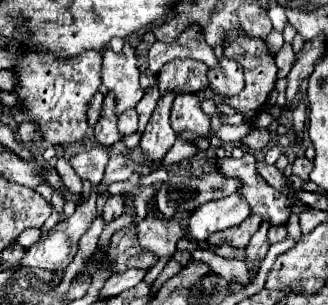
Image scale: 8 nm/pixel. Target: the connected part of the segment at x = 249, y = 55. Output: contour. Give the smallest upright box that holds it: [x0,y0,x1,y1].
[224,36,278,114]

